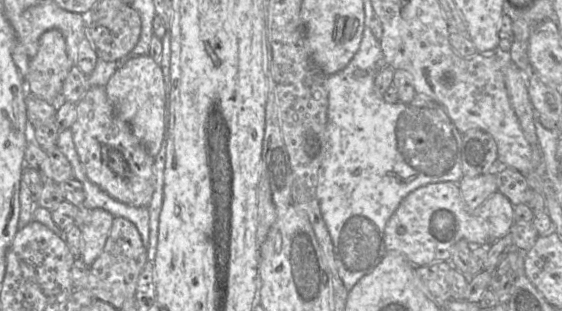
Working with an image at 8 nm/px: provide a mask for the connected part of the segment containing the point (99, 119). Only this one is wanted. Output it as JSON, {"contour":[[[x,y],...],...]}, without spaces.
{"contour":[[[89,87],[76,103],[76,120],[70,127],[73,142],[86,177],[115,200],[148,207],[154,192],[154,157],[134,136],[131,127],[116,113],[106,88]]]}

